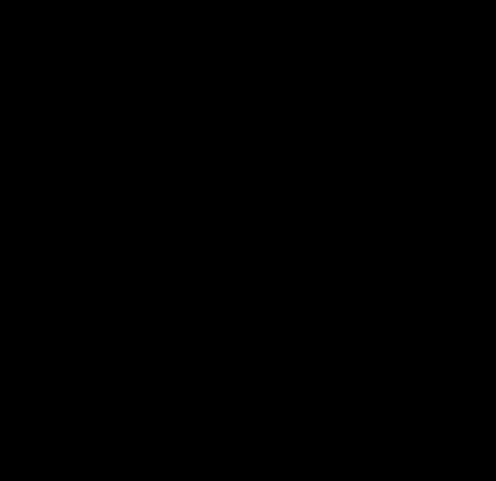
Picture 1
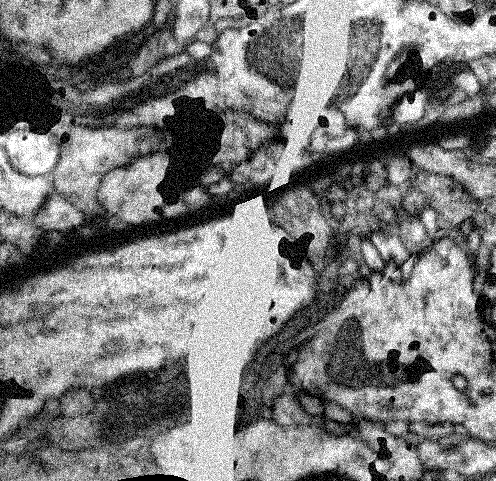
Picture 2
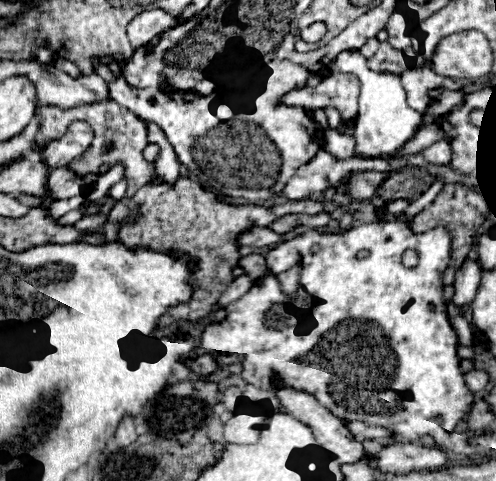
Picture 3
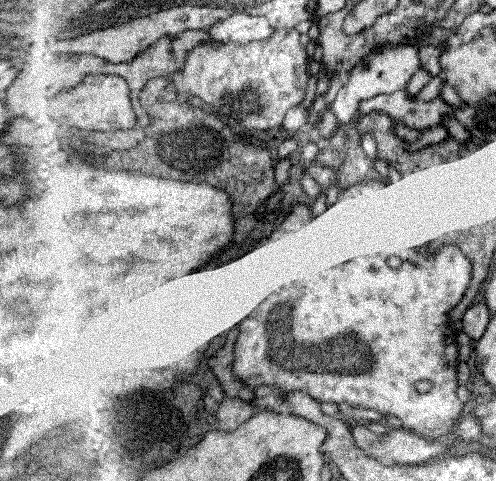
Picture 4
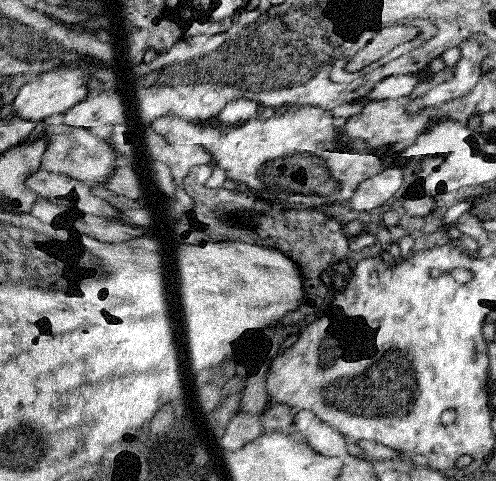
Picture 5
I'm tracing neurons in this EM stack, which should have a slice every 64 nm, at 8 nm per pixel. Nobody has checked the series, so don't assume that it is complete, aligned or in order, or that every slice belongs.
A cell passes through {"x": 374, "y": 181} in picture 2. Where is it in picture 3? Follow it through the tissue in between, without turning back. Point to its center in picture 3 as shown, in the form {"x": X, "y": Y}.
{"x": 362, "y": 185}

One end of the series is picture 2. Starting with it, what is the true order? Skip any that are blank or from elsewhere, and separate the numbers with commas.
2, 4, 5, 3

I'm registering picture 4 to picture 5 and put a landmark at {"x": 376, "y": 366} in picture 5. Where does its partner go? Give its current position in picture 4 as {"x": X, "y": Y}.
{"x": 334, "y": 334}

